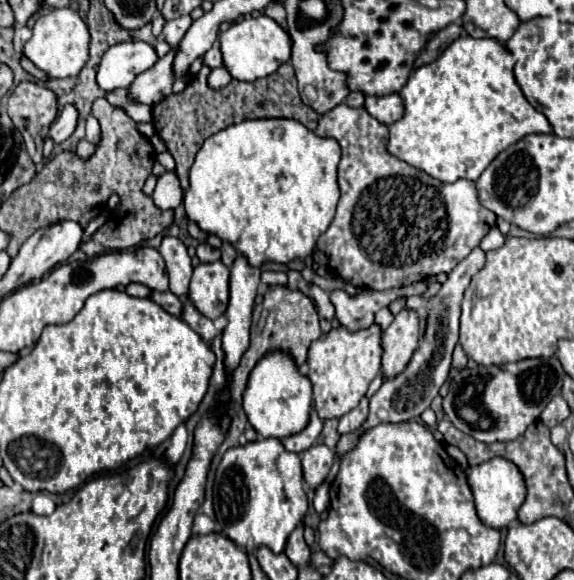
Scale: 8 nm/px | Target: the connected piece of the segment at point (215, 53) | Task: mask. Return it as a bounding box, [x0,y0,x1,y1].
[202,45,222,69]

